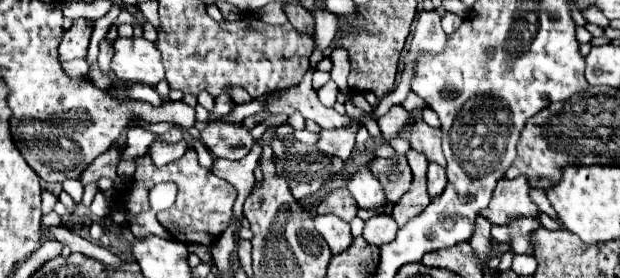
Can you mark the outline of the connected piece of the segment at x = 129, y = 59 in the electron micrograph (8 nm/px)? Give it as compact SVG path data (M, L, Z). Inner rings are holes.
M117 38L113 42L115 56L111 70L121 82L155 86L165 78L161 54L157 46L145 38Z

